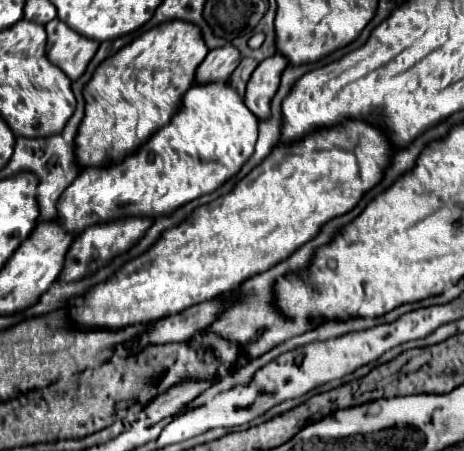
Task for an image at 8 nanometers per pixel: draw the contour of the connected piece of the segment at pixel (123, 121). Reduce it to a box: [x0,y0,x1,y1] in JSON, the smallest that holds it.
[75,20,207,168]

